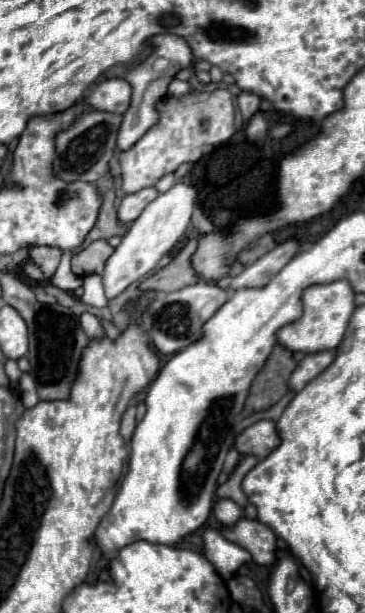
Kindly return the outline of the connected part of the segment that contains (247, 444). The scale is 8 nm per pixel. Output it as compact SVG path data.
M260 420L246 428L238 438L236 438L236 450L242 456L256 456L256 458L266 458L280 446L280 436L276 430L276 422L272 420Z

